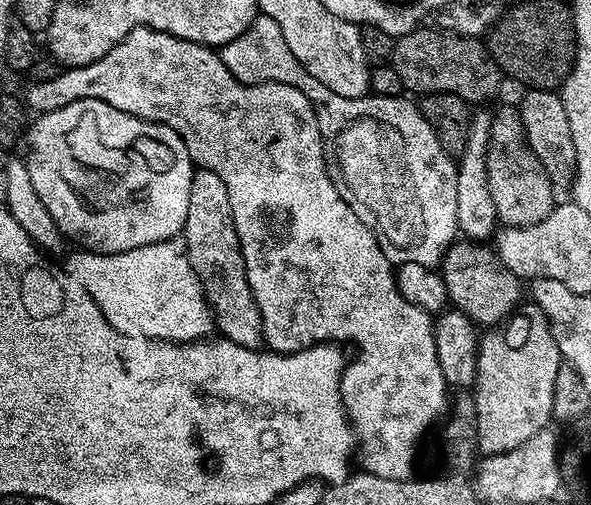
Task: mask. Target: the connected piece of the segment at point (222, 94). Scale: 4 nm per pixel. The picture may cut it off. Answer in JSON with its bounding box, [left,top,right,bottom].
[23,28,447,480]

